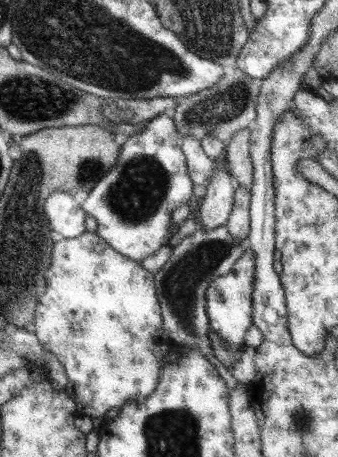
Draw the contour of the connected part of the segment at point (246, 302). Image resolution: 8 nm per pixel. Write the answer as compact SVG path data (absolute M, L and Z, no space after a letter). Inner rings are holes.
M249 249L234 263L228 274L215 278L205 290L206 314L209 318L209 325L216 335L225 342L228 348L243 350L245 346L244 337L246 331L253 325L253 304L251 299L254 290L254 253Z

